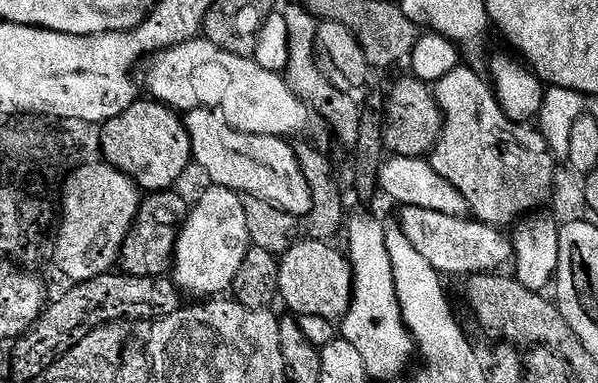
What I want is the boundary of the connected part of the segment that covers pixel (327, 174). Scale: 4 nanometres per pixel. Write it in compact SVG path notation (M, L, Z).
M297 140L292 143L295 156L301 165L303 176L307 178L307 188L311 188L311 200L313 207L307 216L296 218L285 210L278 210L269 202L264 202L258 198L246 197L243 201L243 212L247 212L247 232L250 243L263 252L271 252L278 256L287 253L297 242L305 240L333 240L337 234L337 229L342 229L347 218L345 202L341 199L341 190L337 187L337 182L333 179L333 166L329 163L329 158L321 150L316 150L313 146L308 146L305 140Z

